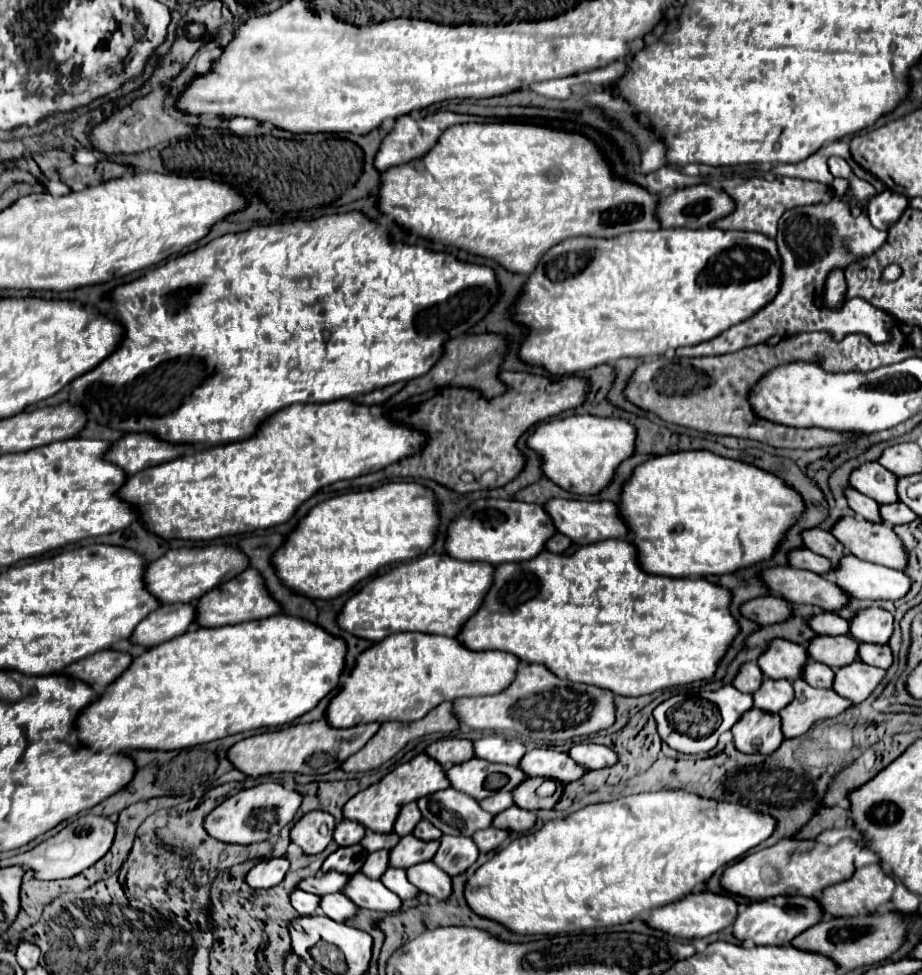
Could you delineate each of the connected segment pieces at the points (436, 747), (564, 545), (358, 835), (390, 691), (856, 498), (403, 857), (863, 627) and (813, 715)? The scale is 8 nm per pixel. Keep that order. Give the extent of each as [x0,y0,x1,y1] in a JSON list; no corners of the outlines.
[[426,739,474,765],[546,533,572,553],[334,821,366,845],[326,633,520,727],[846,489,882,523],[390,835,438,869],[850,607,894,645],[782,679,852,739]]

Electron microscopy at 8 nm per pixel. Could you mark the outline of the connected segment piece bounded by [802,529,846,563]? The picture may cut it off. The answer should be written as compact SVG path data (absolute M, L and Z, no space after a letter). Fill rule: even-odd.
M812 529L812 531L804 531L804 543L810 551L828 557L830 561L840 561L846 553L840 541L836 541L836 537L830 531L822 531L822 529Z

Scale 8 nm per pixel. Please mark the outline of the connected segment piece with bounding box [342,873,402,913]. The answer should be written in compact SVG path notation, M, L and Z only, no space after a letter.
M354 873L354 877L350 879L350 885L346 885L342 893L346 893L346 897L350 897L362 909L394 913L402 905L402 899L394 895L388 887L384 887L382 881L368 879L362 873Z

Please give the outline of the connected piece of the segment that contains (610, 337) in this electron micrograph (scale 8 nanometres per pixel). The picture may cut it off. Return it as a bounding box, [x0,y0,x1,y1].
[514,227,782,375]

